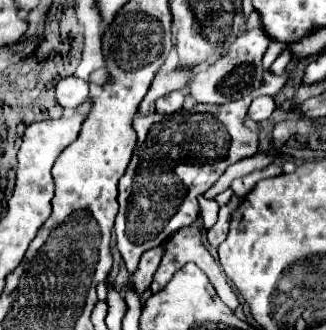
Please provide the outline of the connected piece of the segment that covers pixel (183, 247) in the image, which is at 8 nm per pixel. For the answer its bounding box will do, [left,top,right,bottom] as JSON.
[151,217,239,309]

